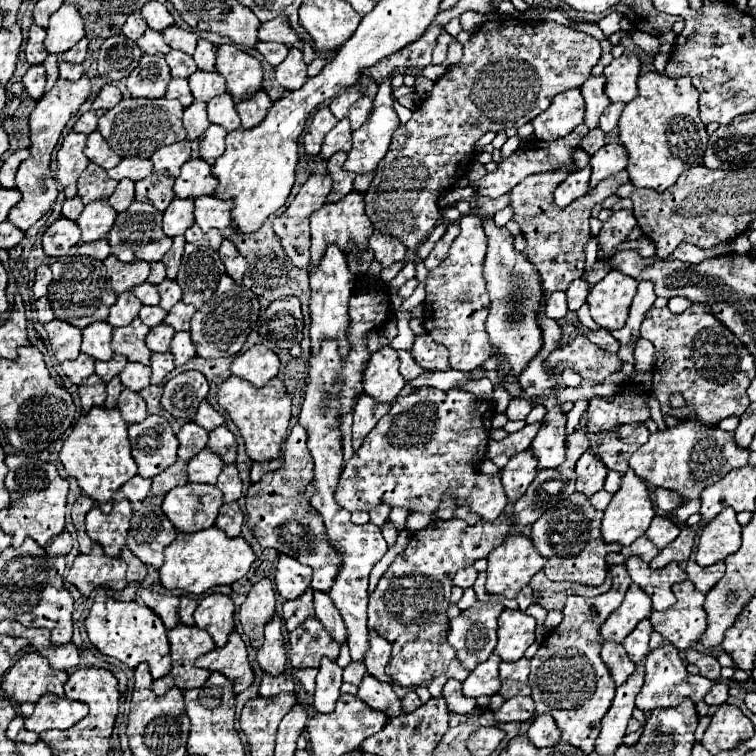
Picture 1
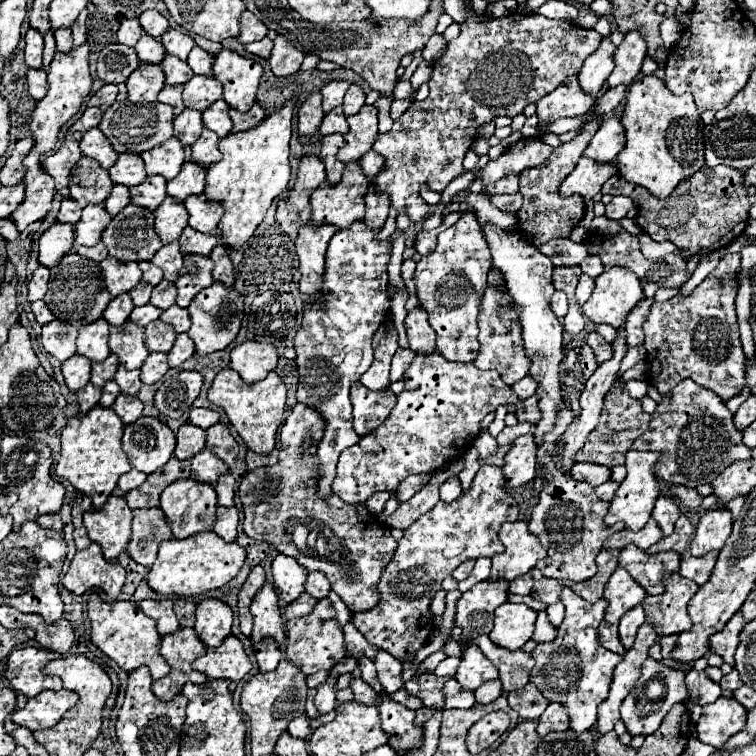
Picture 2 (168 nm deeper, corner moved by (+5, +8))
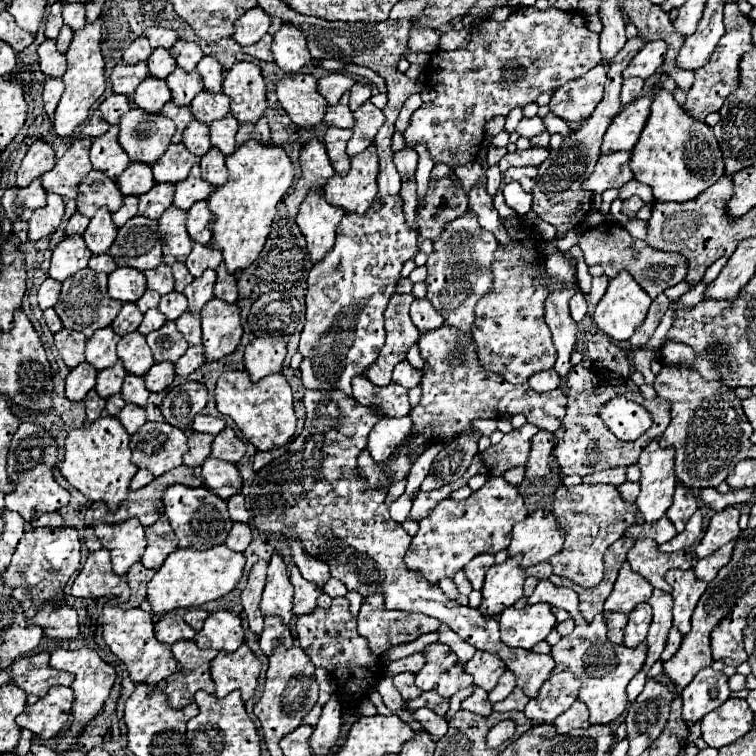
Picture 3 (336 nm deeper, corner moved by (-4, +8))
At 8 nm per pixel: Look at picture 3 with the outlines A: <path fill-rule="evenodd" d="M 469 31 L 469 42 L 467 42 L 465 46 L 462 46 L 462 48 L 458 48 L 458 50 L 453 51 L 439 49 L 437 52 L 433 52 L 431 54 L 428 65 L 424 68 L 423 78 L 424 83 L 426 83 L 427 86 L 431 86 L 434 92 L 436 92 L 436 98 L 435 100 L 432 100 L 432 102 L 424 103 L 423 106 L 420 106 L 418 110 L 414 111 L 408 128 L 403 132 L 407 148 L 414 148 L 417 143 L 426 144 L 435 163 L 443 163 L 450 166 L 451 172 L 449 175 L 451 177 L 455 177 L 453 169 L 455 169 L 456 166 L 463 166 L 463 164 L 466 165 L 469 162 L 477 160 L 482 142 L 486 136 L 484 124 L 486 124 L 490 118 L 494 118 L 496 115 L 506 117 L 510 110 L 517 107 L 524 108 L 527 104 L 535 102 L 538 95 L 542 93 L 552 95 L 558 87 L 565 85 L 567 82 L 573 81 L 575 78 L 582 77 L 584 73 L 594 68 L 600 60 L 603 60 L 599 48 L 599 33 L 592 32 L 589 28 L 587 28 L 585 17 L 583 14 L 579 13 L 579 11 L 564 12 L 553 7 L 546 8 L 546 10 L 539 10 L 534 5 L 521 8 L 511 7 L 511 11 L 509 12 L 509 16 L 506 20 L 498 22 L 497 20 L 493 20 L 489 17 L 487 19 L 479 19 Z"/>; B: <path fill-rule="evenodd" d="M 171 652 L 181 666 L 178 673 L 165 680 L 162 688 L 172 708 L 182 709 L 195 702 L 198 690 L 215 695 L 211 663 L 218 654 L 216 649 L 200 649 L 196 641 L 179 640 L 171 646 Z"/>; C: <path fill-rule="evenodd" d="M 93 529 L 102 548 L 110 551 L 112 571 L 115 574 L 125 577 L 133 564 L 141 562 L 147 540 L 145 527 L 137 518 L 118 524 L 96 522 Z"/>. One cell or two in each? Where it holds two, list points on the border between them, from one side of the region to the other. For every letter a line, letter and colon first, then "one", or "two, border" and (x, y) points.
A: one
B: one
C: one

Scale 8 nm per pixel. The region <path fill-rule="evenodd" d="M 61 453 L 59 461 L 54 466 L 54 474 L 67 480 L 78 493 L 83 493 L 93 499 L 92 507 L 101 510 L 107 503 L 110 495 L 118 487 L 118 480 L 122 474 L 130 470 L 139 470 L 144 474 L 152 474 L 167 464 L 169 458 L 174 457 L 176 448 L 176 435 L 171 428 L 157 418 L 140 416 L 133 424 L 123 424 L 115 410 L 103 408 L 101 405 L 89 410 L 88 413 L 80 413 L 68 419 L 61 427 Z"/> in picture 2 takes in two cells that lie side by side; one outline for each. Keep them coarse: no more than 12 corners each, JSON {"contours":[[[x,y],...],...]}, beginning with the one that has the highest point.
{"contours":[[[97,405],[61,427],[54,474],[101,510],[132,470],[125,426]],[[140,416],[125,426],[132,469],[152,474],[174,457],[176,435]]]}

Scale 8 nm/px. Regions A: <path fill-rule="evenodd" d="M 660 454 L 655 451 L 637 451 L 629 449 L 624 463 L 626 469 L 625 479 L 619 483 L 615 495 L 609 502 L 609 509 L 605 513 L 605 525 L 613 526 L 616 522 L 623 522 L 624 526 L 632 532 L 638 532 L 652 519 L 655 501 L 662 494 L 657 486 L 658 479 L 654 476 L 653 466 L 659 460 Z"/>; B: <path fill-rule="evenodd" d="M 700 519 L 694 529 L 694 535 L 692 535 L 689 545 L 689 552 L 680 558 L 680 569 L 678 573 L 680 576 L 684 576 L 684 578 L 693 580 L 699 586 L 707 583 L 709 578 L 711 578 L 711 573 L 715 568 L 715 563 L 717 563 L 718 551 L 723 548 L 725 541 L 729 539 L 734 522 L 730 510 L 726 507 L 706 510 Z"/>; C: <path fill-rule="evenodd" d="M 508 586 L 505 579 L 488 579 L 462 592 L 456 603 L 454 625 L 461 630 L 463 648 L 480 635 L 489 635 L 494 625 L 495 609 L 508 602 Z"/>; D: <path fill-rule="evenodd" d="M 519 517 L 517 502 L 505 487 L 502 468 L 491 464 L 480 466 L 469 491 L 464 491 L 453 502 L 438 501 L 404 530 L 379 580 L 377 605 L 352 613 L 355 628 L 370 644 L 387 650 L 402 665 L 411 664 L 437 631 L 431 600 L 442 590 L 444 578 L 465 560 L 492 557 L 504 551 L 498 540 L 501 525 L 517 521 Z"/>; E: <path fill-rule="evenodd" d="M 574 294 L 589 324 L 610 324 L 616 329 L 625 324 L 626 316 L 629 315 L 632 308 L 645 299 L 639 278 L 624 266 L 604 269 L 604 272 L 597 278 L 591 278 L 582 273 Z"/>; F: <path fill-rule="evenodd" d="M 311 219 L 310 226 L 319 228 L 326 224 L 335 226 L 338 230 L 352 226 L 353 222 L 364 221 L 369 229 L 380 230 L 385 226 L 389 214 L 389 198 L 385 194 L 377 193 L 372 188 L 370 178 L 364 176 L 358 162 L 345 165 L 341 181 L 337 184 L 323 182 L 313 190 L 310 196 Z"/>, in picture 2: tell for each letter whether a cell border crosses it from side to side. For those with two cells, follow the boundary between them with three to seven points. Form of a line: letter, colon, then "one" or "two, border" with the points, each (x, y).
A: one
B: two, border (717, 551), (709, 551), (698, 556), (689, 553)
C: one
D: one
E: two, border (594, 278), (594, 286), (589, 297), (580, 305)
F: two, border (371, 186), (364, 195), (364, 220)

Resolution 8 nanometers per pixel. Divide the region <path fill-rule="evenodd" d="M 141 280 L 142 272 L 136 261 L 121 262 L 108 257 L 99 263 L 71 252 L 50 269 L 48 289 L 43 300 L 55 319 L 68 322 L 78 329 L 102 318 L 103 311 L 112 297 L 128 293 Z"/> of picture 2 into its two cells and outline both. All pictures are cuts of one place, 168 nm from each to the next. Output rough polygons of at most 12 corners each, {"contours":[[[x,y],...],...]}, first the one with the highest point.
{"contours":[[[67,254],[43,297],[75,329],[102,318],[112,296],[99,262]],[[108,257],[99,263],[112,297],[128,293],[142,280],[136,261]]]}

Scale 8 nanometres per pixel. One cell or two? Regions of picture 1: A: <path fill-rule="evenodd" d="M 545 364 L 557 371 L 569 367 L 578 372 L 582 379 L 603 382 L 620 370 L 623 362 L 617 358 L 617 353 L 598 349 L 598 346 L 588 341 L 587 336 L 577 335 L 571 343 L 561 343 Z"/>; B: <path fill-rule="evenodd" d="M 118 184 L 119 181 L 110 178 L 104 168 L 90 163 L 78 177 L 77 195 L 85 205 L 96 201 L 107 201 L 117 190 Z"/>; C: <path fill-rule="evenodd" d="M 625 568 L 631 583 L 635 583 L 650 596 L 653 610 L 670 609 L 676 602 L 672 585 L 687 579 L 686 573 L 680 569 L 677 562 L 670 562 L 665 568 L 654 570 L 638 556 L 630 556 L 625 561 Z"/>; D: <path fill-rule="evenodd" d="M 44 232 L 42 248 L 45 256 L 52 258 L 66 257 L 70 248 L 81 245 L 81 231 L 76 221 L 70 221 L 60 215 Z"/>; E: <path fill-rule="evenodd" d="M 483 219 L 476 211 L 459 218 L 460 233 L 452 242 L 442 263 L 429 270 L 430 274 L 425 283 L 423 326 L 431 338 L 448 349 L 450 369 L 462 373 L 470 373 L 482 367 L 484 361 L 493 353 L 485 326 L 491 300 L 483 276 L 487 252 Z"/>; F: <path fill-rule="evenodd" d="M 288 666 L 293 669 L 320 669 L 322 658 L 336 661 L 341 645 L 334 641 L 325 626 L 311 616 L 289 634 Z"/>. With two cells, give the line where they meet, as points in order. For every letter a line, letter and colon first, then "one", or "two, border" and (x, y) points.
A: one
B: one
C: one
D: one
E: one
F: one

